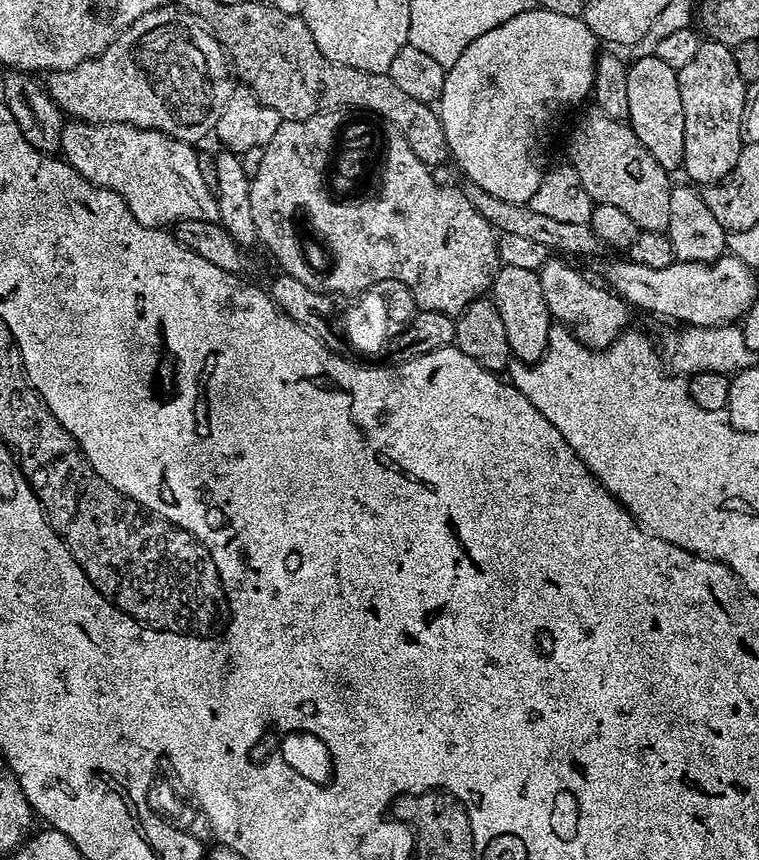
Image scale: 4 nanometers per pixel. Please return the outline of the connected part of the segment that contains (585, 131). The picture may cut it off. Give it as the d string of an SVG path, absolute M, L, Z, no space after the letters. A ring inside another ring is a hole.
M593 111L593 116L588 116L572 132L572 141L568 144L568 152L572 155L570 167L576 171L578 178L582 178L582 186L586 194L596 204L613 204L618 210L630 214L634 218L637 229L645 232L663 233L670 222L670 194L673 181L668 181L669 173L640 144L640 140L632 132L627 123L605 116L603 112Z

